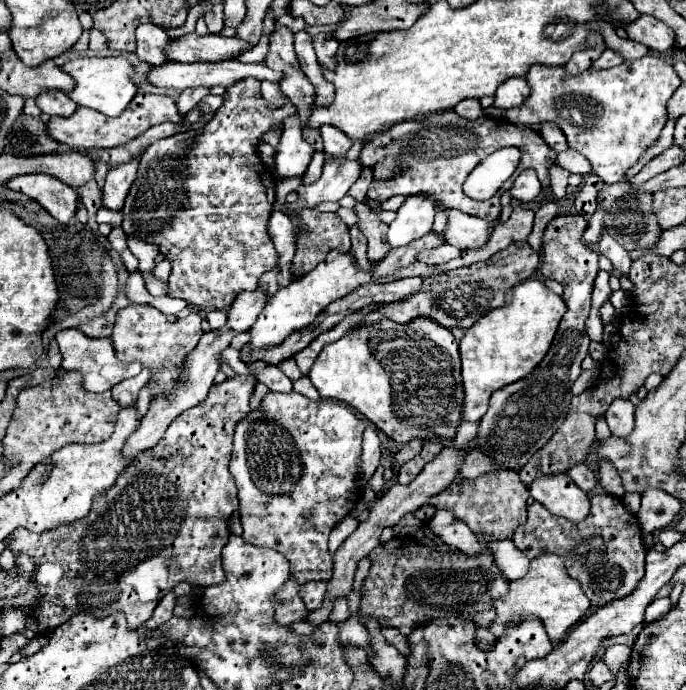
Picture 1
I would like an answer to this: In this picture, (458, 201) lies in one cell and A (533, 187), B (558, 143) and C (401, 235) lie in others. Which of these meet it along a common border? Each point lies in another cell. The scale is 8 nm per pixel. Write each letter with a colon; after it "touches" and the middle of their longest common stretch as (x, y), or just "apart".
A: touches (535, 173)
B: touches (546, 143)
C: touches (426, 196)

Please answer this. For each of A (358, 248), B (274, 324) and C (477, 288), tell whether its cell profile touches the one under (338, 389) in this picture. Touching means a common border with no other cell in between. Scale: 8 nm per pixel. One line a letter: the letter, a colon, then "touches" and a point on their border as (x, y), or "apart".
A: apart
B: apart
C: touches (409, 322)

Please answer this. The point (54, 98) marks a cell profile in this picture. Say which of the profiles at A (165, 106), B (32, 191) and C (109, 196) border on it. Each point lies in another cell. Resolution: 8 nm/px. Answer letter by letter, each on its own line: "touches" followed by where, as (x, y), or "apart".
A: touches (65, 116)
B: apart
C: apart

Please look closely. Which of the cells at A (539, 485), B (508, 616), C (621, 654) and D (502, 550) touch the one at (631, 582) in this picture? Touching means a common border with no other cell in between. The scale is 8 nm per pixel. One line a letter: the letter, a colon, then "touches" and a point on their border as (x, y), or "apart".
A: touches (564, 517)
B: touches (572, 576)
C: apart
D: touches (521, 550)

